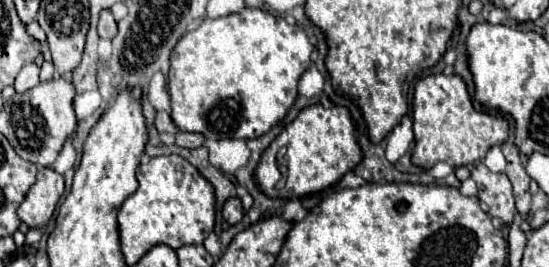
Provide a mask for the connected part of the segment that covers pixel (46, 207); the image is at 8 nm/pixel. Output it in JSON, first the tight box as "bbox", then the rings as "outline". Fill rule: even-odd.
{"bbox":[17,168,63,228],"outline":[[[39,168],[37,182],[27,192],[17,214],[29,228],[43,228],[63,194],[63,176],[51,168]]]}

